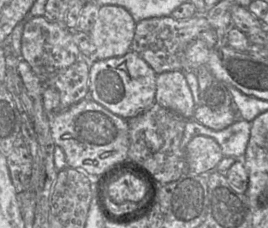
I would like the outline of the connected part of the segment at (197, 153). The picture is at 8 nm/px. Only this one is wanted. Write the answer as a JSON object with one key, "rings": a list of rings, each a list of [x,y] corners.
{"rings":[[[208,136],[193,137],[185,149],[187,170],[198,175],[214,171],[223,157],[219,144]]]}

